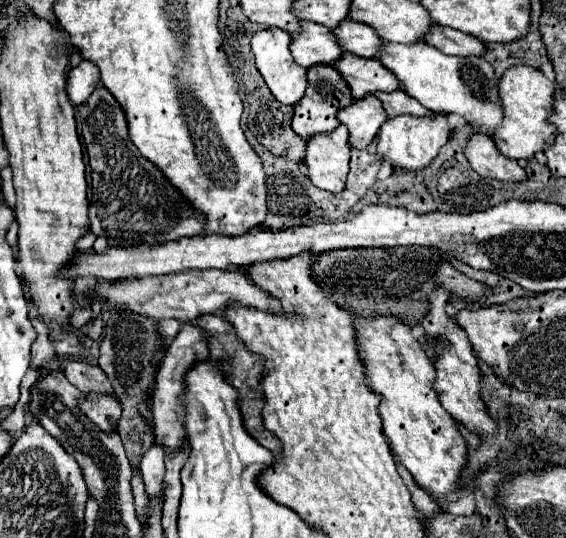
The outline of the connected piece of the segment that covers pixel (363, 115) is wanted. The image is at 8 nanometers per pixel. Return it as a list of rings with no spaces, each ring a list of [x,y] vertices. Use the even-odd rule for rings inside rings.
[[[376,96],[356,100],[356,104],[340,110],[338,114],[340,122],[348,126],[352,148],[366,148],[378,134],[380,126],[388,120],[382,102]]]

